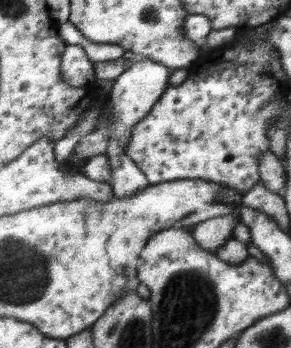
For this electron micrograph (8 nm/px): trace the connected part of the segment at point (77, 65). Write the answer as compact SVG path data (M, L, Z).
M67 44L60 60L61 77L71 87L83 87L97 80L94 75L94 64L80 44Z

